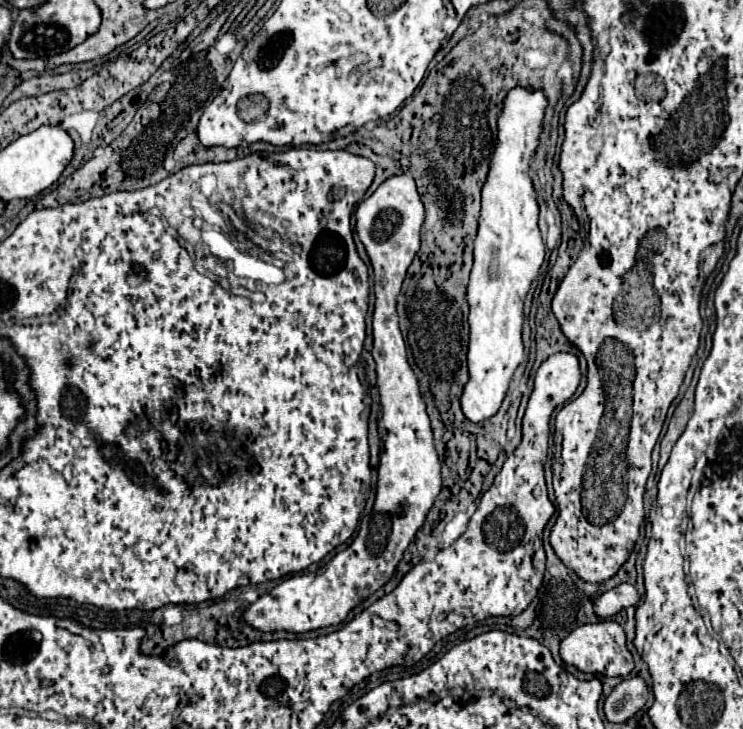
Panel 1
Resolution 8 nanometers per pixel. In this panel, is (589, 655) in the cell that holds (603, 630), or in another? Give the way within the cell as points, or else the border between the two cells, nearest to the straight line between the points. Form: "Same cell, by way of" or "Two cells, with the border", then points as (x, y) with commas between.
Same cell, by way of (590, 635), (584, 645)

